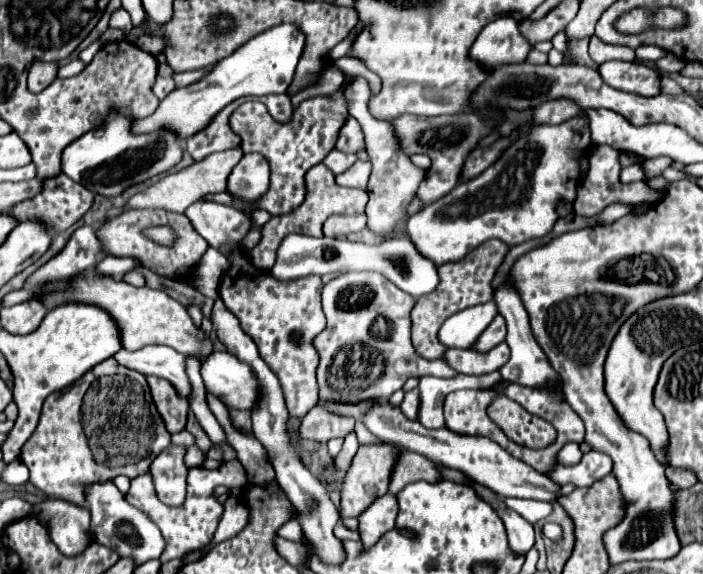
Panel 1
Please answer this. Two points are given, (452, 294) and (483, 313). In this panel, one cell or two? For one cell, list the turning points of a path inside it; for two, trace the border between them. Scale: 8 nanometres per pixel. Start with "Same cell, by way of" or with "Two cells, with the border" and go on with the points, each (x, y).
Two cells, with the border (445, 349), (445, 346), (440, 344), (437, 337), (442, 324), (450, 316), (466, 308), (485, 304), (493, 299)

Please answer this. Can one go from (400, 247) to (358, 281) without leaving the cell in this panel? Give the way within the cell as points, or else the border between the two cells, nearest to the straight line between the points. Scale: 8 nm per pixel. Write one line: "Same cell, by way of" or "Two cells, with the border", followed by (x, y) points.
Two cells, with the border (330, 277), (351, 271), (376, 271), (416, 299)

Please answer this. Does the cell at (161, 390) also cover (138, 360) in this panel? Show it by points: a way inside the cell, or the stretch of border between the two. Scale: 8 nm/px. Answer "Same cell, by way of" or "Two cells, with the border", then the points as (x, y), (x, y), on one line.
Two cells, with the border (147, 377), (157, 376), (158, 378), (165, 378), (169, 383), (173, 384), (173, 387), (176, 388), (180, 396), (187, 398)

